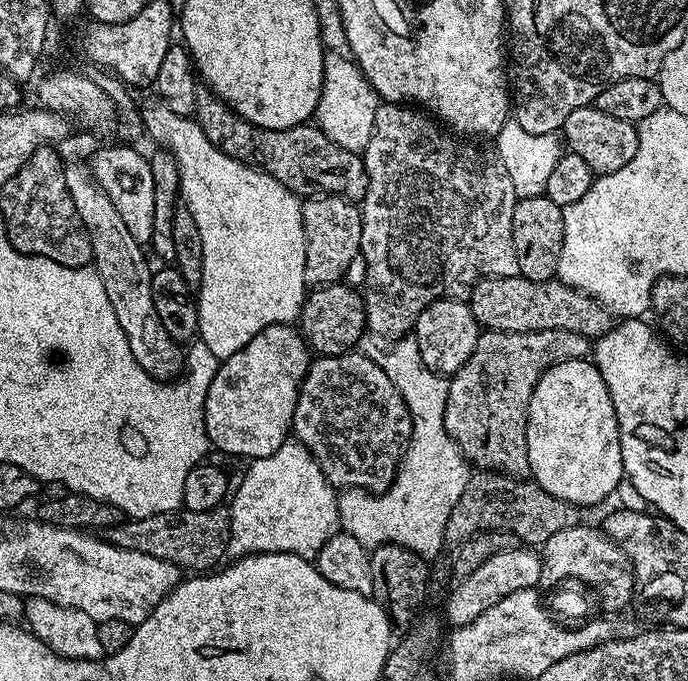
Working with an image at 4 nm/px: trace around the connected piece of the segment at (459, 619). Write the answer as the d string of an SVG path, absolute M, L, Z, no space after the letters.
M521 546L514 550L506 550L502 554L494 554L494 558L488 559L487 562L482 562L482 566L478 566L478 570L474 570L474 574L470 574L466 579L459 581L455 585L457 588L449 594L448 605L445 606L443 615L446 620L446 615L448 615L449 625L452 626L474 622L474 618L478 618L478 614L482 614L482 610L490 610L490 606L494 606L494 602L502 602L502 598L506 598L506 594L514 594L514 590L536 588L540 584L541 574L540 552L535 547Z

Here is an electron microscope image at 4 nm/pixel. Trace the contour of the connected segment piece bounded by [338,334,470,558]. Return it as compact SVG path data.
M409 334L401 336L399 340L391 345L392 348L384 357L379 357L378 363L383 368L384 373L390 378L390 382L394 382L394 386L398 390L398 394L402 394L402 398L406 402L406 406L410 410L410 418L412 419L412 437L408 440L408 446L404 449L404 455L400 461L400 467L396 469L396 477L393 478L391 484L379 494L373 494L364 491L363 488L345 488L338 496L338 524L343 531L349 532L354 538L358 538L358 542L362 542L364 547L371 550L379 548L382 544L397 544L403 548L408 548L411 552L417 552L420 556L431 558L440 552L440 548L445 547L444 531L446 530L446 522L450 518L450 510L454 510L454 502L458 502L458 498L462 498L462 490L466 490L466 482L470 475L470 465L460 452L459 446L450 438L450 434L444 425L444 411L446 410L446 398L448 397L448 380L441 373L431 372L426 366L426 362L422 362L422 354L418 350L418 342L415 335Z

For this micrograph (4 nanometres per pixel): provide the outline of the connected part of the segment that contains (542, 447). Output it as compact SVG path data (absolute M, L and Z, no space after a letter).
M591 359L563 360L542 374L528 407L530 476L546 494L577 506L600 504L625 479L618 418L610 390Z

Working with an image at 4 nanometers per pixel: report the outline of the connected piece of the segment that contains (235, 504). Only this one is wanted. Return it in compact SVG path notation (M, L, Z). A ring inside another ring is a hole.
M286 442L278 446L274 454L251 461L247 467L240 485L237 488L235 485L230 496L232 529L228 556L239 558L254 552L285 552L315 557L334 531L334 489L308 447L299 442Z

